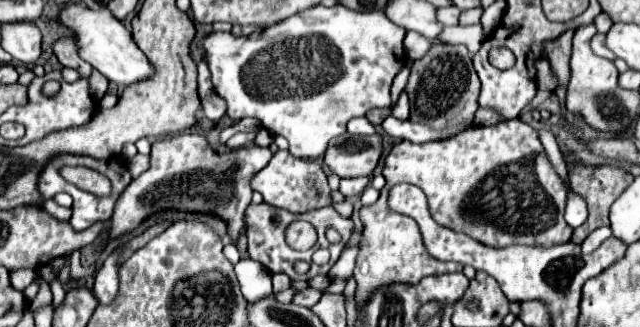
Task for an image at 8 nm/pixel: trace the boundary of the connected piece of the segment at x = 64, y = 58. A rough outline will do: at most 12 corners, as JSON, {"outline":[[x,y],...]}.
{"outline":[[74,35],[60,37],[52,43],[56,59],[64,67],[90,77],[92,67],[78,55]]}

